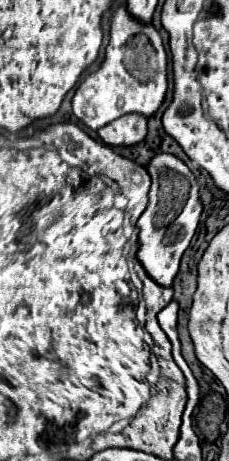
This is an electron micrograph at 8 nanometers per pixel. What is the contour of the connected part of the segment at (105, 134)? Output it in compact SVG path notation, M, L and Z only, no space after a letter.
M138 115L120 117L118 121L112 121L110 125L106 125L106 129L98 131L100 139L110 147L138 145L138 143L142 143L146 139L146 133L148 133L146 119L138 117Z

